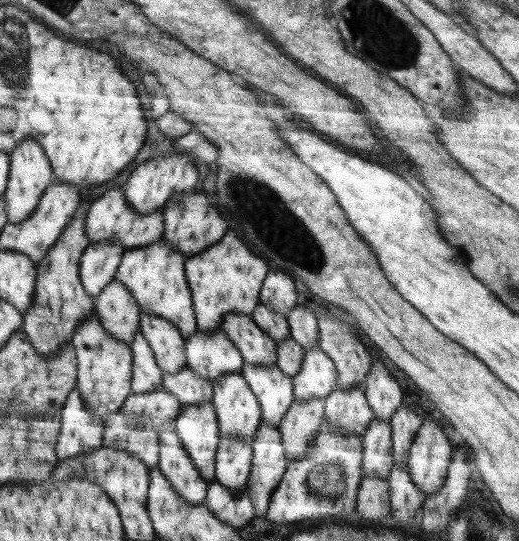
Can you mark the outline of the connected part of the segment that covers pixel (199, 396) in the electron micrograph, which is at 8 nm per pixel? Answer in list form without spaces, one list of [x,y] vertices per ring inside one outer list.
[[[188,364],[177,373],[163,374],[162,387],[174,393],[182,407],[213,400],[213,385],[211,382],[208,379],[203,379]]]

